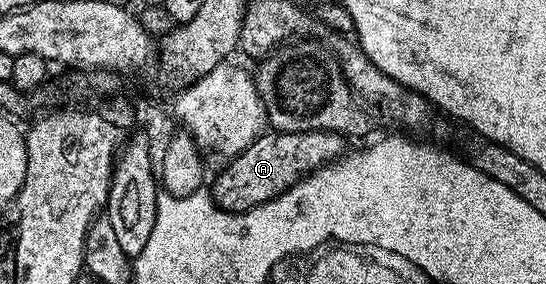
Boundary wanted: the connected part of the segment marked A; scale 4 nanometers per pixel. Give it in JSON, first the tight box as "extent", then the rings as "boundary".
{"extent":[211,131,344,212],"boundary":[[[264,131],[239,156],[226,161],[211,188],[214,207],[225,212],[248,212],[280,196],[285,190],[312,176],[319,168],[332,164],[344,155],[344,137],[337,132]]]}

